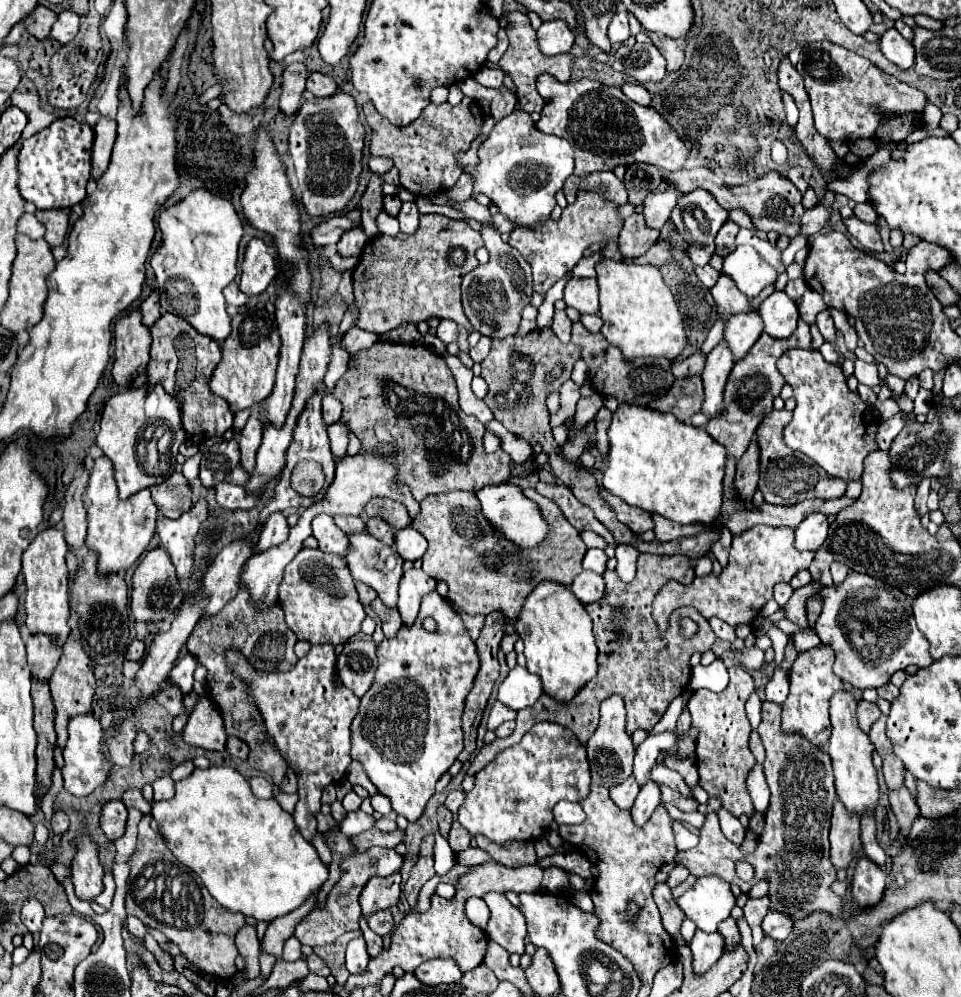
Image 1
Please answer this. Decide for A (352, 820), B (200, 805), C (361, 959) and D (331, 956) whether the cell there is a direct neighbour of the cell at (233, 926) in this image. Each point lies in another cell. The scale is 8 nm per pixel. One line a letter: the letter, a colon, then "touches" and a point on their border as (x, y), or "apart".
A: apart
B: touches (198, 875)
C: apart
D: apart

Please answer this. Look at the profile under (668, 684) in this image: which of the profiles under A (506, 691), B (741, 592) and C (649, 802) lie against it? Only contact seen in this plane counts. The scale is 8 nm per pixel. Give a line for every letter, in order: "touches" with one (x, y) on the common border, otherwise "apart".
A: touches (532, 704)
B: touches (676, 609)
C: apart

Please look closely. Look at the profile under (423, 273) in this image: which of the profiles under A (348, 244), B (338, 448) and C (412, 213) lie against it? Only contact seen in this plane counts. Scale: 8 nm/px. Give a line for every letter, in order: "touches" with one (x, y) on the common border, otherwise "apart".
A: touches (363, 247)
B: apart
C: touches (415, 231)

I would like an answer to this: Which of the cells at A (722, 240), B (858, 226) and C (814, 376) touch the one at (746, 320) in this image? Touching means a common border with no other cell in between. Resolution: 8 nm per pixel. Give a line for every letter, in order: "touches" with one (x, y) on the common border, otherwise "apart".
A: apart
B: apart
C: apart

